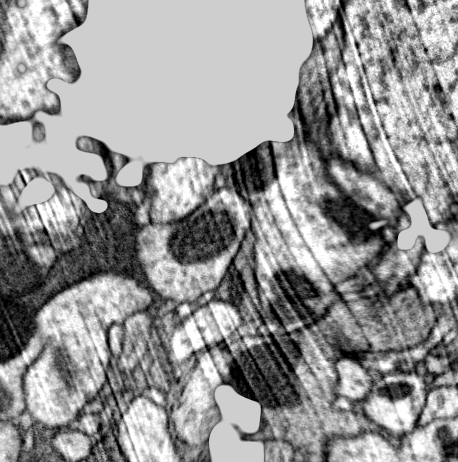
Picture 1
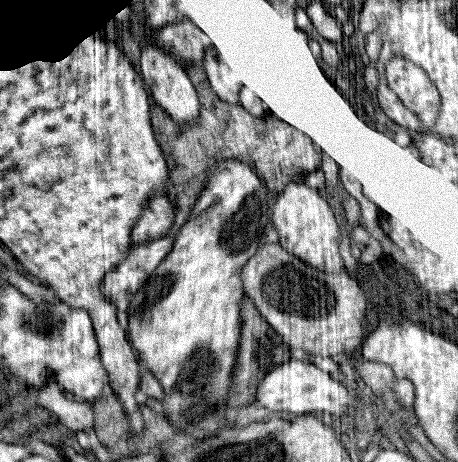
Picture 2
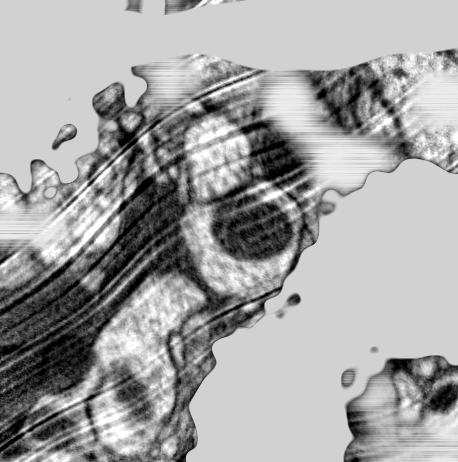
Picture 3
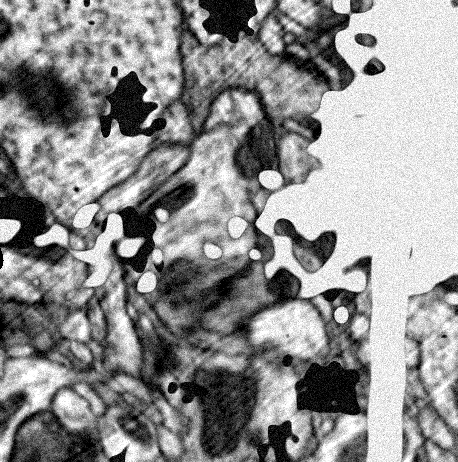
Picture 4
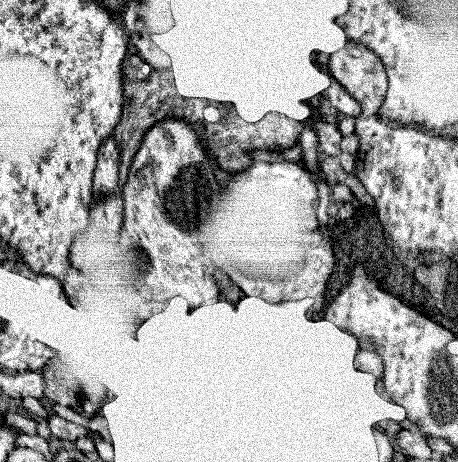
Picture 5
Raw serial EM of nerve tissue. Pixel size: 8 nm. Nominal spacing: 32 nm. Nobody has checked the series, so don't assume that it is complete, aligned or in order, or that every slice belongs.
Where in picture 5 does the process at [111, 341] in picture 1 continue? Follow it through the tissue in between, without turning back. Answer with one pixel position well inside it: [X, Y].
[367, 362]

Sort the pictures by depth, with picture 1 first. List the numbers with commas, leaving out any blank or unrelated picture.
1, 3, 2, 5, 4

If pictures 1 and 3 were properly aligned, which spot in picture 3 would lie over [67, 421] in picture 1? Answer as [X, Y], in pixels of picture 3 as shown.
[147, 450]

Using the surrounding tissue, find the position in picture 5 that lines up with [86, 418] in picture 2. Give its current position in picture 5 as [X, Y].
[33, 386]

